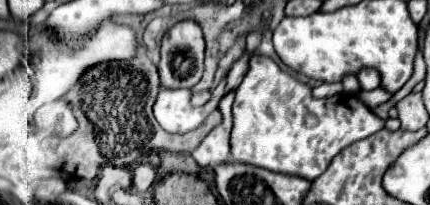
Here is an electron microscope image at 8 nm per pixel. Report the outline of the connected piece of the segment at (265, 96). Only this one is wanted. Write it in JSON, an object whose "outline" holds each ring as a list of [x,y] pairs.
{"outline":[[[251,55],[249,59],[249,69],[235,89],[233,119],[231,151],[235,163],[297,175],[309,181],[323,175],[333,157],[347,145],[385,127],[385,121],[373,115],[373,111],[351,93],[315,101],[307,85],[283,73],[263,55]]]}

